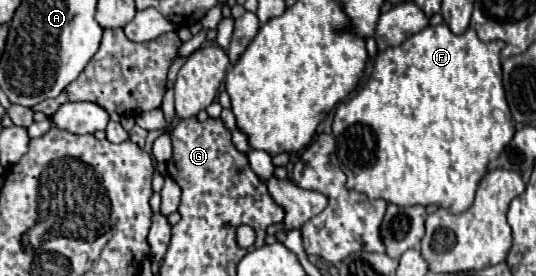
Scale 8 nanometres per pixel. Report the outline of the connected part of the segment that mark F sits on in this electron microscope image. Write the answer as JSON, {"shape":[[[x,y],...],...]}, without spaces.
{"shape":[[[440,23],[436,27],[422,29],[420,33],[412,35],[398,47],[388,47],[386,51],[378,53],[376,61],[374,61],[374,71],[368,77],[368,81],[364,83],[364,87],[360,89],[360,93],[356,93],[352,99],[342,101],[338,105],[338,109],[334,113],[334,121],[332,121],[332,135],[336,139],[336,155],[338,155],[342,171],[348,177],[348,183],[346,183],[348,189],[360,191],[368,197],[382,197],[388,203],[394,203],[400,207],[406,207],[406,205],[424,205],[426,207],[426,205],[434,203],[438,207],[450,209],[452,213],[466,211],[474,201],[478,181],[486,173],[490,159],[496,159],[514,137],[514,121],[512,121],[512,115],[510,115],[510,109],[506,103],[506,93],[502,87],[502,65],[500,65],[502,47],[504,47],[504,41],[490,41],[490,43],[480,41],[474,29],[468,29],[460,35],[456,35],[448,29],[448,25]]]}

